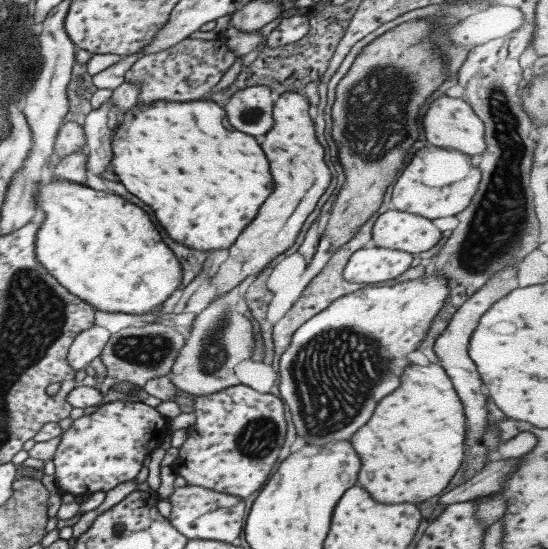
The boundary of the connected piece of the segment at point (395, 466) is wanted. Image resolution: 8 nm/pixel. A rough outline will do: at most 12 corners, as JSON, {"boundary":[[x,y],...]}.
{"boundary":[[410,365],[350,443],[378,503],[438,495],[462,463],[445,369]]}

